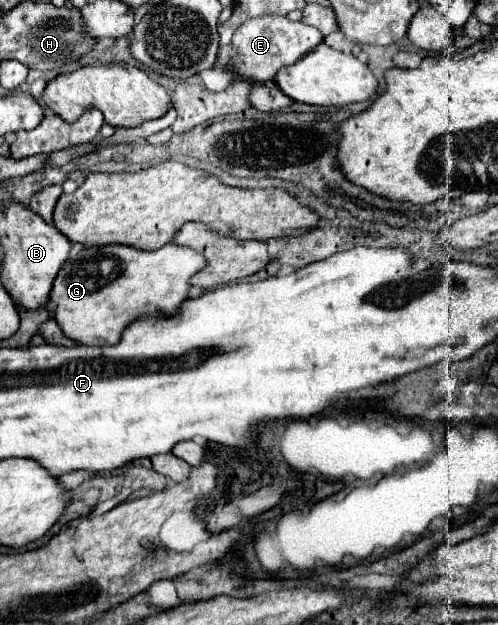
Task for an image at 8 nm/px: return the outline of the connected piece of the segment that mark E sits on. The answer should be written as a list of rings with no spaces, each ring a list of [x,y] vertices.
[[[261,16],[247,20],[233,36],[233,46],[237,48],[235,58],[231,60],[231,70],[239,78],[249,78],[257,82],[273,80],[277,70],[287,64],[295,64],[301,56],[311,52],[319,42],[323,42],[317,28],[303,22],[291,22],[285,16]]]

